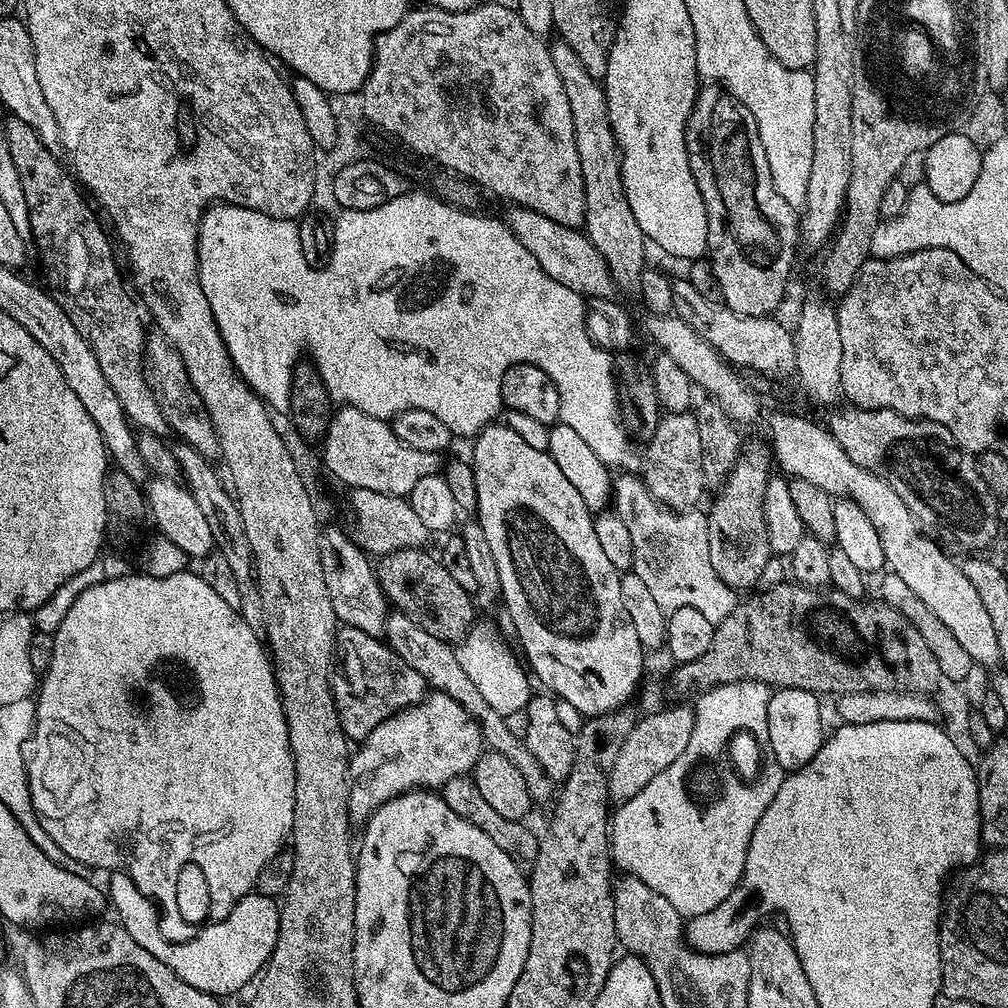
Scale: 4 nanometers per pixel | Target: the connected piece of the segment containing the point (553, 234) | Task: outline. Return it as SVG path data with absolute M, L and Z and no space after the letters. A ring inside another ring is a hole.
M512 206L507 210L509 212L503 213L502 216L504 223L512 231L514 238L522 242L522 246L526 246L530 254L534 254L538 266L542 266L542 270L546 270L546 274L554 278L554 282L562 282L562 286L570 286L570 290L585 298L612 300L617 295L616 283L602 254L594 250L594 246L581 229L562 226L546 218L546 214L538 214L529 208Z

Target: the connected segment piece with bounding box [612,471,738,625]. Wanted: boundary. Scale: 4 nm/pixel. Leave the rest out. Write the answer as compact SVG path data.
M621 471L612 480L612 492L614 493L614 511L622 518L622 522L626 522L626 530L630 530L630 539L634 542L634 562L631 571L636 572L637 576L646 582L661 610L667 614L682 606L694 606L694 610L710 618L712 624L720 624L722 618L726 618L726 614L730 614L736 608L738 592L737 589L726 586L726 582L722 582L722 578L714 574L714 565L710 562L707 515L700 510L676 512L672 508L667 508L665 504L659 504L648 493L643 479L631 472Z

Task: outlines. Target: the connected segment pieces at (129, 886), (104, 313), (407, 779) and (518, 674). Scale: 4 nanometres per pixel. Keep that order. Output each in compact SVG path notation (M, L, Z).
M114 872L107 877L106 896L110 908L116 911L115 919L120 927L142 946L158 962L170 966L182 982L194 986L194 990L202 990L217 998L225 998L231 992L251 985L263 973L268 959L274 954L274 946L278 942L280 929L280 904L273 897L263 896L255 890L243 896L226 914L226 918L212 920L204 929L197 931L189 940L181 944L170 944L160 929L160 914L156 905L124 872Z
M108 276L108 280L100 280L100 284L104 284L104 296L92 296L92 292L76 292L76 296L68 296L66 314L74 326L78 326L78 334L86 338L90 350L94 350L94 358L98 358L98 366L102 366L106 382L110 382L114 394L118 394L118 402L122 402L122 410L129 421L140 432L167 433L169 427L166 418L152 390L148 388L146 331L140 321L141 309L122 276Z
M429 691L423 700L403 708L359 741L348 761L348 818L366 822L390 798L403 792L436 790L450 778L466 776L485 747L480 723L445 692Z
M495 627L469 628L463 641L455 645L455 650L462 671L470 677L470 682L474 682L474 687L478 694L482 694L482 699L486 701L486 706L490 706L490 710L505 718L519 717L523 713L524 707L534 694L533 681L517 653L501 639Z

